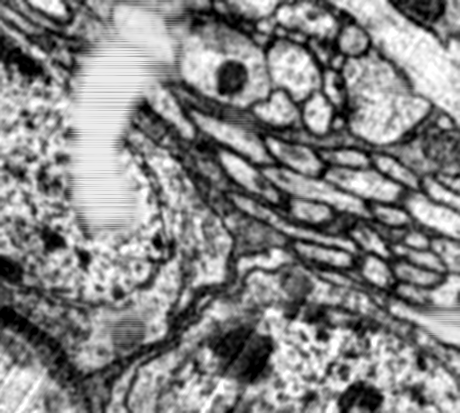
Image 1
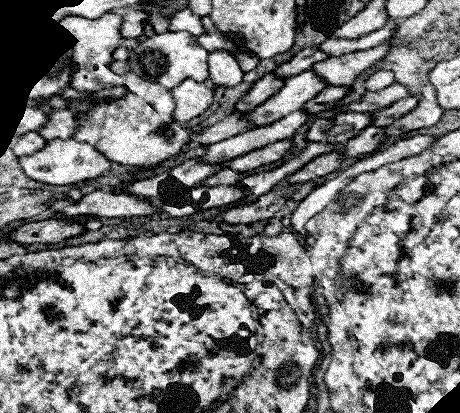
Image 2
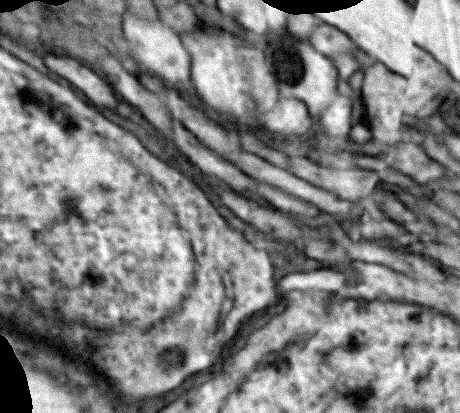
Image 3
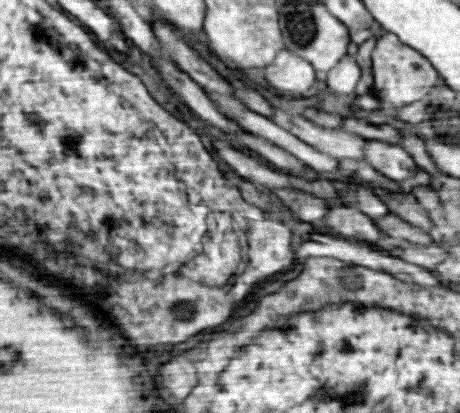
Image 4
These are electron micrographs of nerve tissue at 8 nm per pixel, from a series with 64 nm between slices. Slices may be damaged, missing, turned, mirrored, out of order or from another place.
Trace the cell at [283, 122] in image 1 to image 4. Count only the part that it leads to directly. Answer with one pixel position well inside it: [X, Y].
[291, 73]

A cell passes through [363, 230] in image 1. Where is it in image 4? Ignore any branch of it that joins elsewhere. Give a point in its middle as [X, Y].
[357, 197]

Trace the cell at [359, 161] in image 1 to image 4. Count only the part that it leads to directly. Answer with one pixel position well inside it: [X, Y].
[325, 120]

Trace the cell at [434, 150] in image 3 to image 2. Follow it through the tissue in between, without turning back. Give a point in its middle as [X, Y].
[334, 47]

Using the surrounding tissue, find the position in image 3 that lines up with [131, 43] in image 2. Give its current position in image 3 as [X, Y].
[288, 41]

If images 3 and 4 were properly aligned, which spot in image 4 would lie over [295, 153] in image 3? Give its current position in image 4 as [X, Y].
[299, 116]

